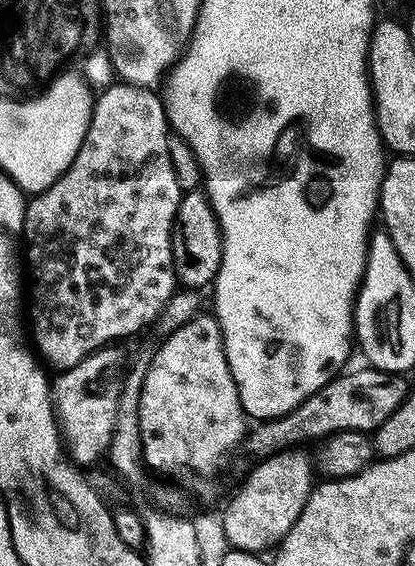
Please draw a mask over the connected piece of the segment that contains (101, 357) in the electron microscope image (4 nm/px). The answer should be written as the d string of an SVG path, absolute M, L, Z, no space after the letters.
M108 345L105 347L98 347L92 355L85 357L81 361L77 361L77 365L73 365L72 367L60 370L58 374L56 374L59 376L57 376L56 379L54 376L53 382L51 383L51 397L55 400L55 414L59 417L59 425L63 433L65 446L71 458L80 465L95 463L99 458L102 460L104 456L106 456L108 449L110 449L111 445L114 444L117 439L117 437L115 437L115 422L117 422L119 419L119 398L121 398L123 395L123 370L125 370L127 367L127 355L119 347L122 346Z

